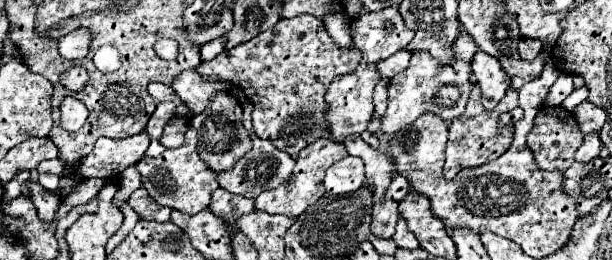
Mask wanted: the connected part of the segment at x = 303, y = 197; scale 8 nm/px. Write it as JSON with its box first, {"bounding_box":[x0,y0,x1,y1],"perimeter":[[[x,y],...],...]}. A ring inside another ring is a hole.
{"bounding_box":[255,138,347,218],"perimeter":[[[317,138],[315,142],[307,144],[299,156],[295,158],[295,170],[291,174],[291,178],[273,188],[273,190],[265,190],[261,192],[257,198],[255,198],[255,208],[257,210],[265,210],[269,214],[285,214],[285,216],[291,216],[291,218],[297,218],[299,214],[303,214],[307,210],[307,206],[311,206],[315,200],[319,200],[323,194],[325,194],[325,188],[323,188],[323,178],[325,178],[325,170],[337,162],[339,158],[345,158],[347,156],[347,150],[343,144],[335,144],[331,142],[329,138]]]}

